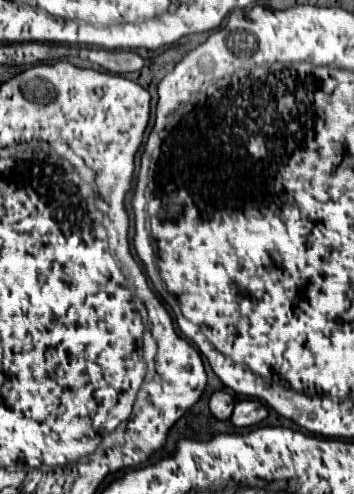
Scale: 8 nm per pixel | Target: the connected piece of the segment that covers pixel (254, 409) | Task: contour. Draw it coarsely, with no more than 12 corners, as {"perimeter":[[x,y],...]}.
{"perimeter":[[258,399],[236,403],[230,421],[236,427],[254,427],[266,415]]}

